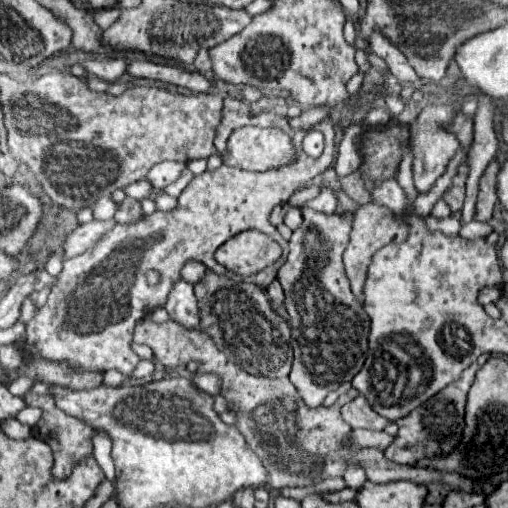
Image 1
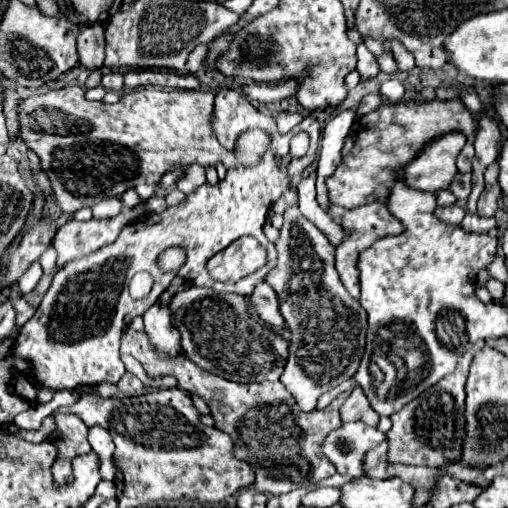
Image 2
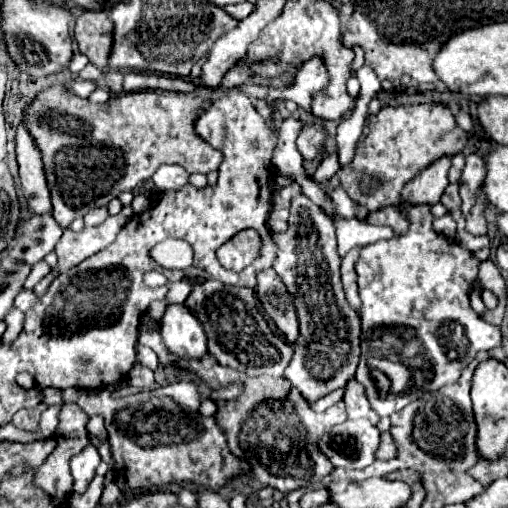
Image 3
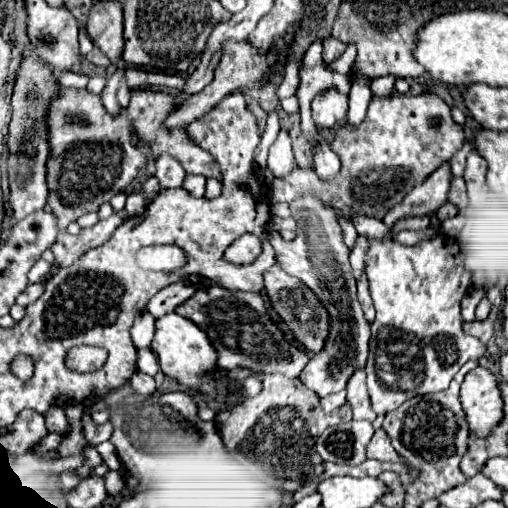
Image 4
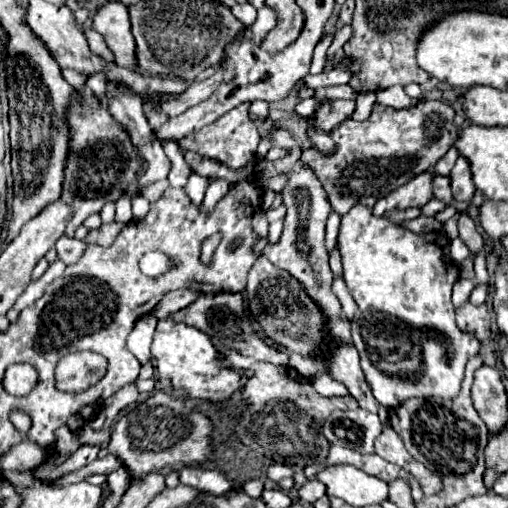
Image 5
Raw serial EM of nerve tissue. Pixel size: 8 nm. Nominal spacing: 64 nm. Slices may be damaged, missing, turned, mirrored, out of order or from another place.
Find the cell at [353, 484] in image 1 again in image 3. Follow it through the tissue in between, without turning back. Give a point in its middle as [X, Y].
[353, 445]

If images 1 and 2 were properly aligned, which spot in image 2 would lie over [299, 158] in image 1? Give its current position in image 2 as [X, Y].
[287, 161]

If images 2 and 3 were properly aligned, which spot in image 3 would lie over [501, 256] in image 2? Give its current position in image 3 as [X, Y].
[498, 269]

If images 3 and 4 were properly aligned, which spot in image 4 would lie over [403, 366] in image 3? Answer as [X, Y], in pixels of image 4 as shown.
[403, 371]

